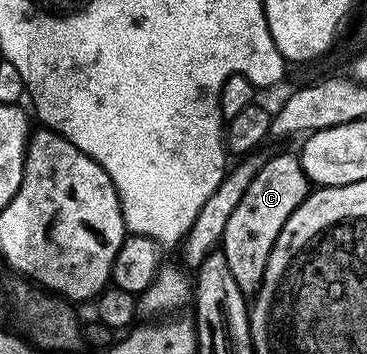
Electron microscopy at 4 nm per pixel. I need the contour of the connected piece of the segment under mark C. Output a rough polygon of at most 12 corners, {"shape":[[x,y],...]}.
{"shape":[[296,154],[269,157],[220,250],[247,297],[311,190]]}

